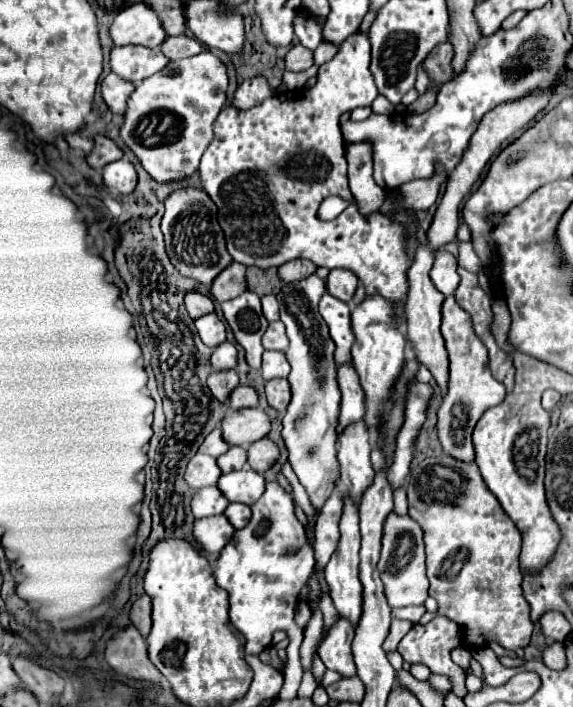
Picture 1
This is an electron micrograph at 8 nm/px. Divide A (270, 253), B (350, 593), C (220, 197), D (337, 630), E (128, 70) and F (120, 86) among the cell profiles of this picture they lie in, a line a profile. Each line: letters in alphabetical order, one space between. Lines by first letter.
A C
B
D
E
F

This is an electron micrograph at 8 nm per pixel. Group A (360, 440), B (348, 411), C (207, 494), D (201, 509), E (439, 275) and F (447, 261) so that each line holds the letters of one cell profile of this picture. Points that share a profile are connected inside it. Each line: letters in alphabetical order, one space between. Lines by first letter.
A
B
C D
E F

